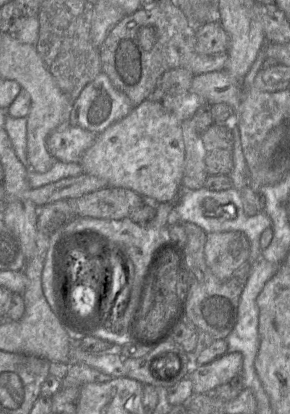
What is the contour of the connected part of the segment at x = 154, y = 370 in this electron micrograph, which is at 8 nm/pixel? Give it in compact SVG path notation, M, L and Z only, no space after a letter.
M172 338L167 339L158 346L151 348L150 351L141 358L137 359L124 359L125 375L127 378L136 380L144 386L151 386L154 388L159 387L159 384L163 384L164 379L160 379L162 375L170 375L172 378L177 375L177 372L181 370L181 364L177 363L177 359L180 360L180 348L174 344Z

